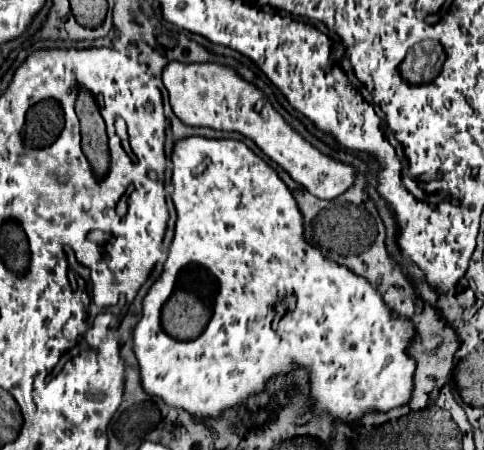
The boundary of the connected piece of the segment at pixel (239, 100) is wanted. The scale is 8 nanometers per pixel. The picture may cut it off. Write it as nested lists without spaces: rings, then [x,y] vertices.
[[[171,62],[163,70],[163,84],[169,92],[175,116],[187,126],[207,126],[223,132],[239,132],[251,138],[259,150],[277,162],[297,184],[321,200],[333,200],[355,180],[355,168],[323,156],[307,144],[271,106],[257,106],[263,92],[243,82],[233,70],[219,64],[181,64]]]

